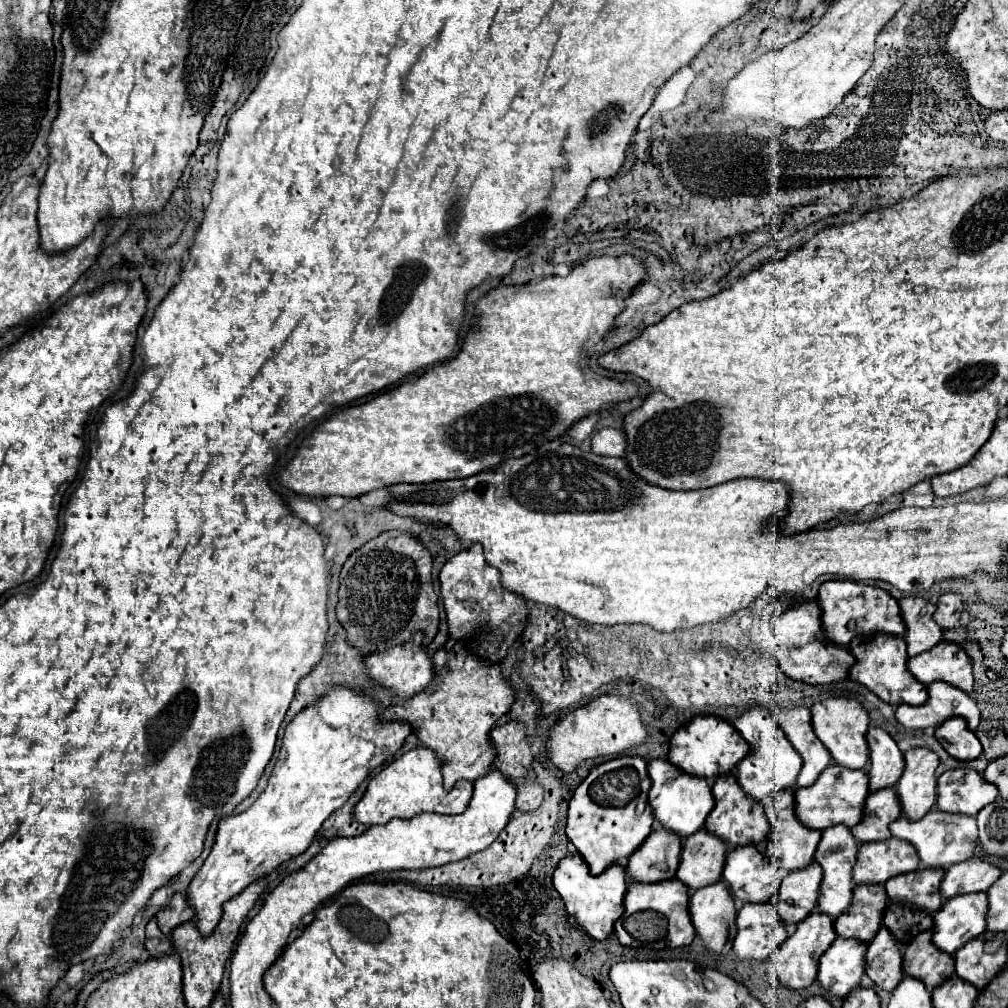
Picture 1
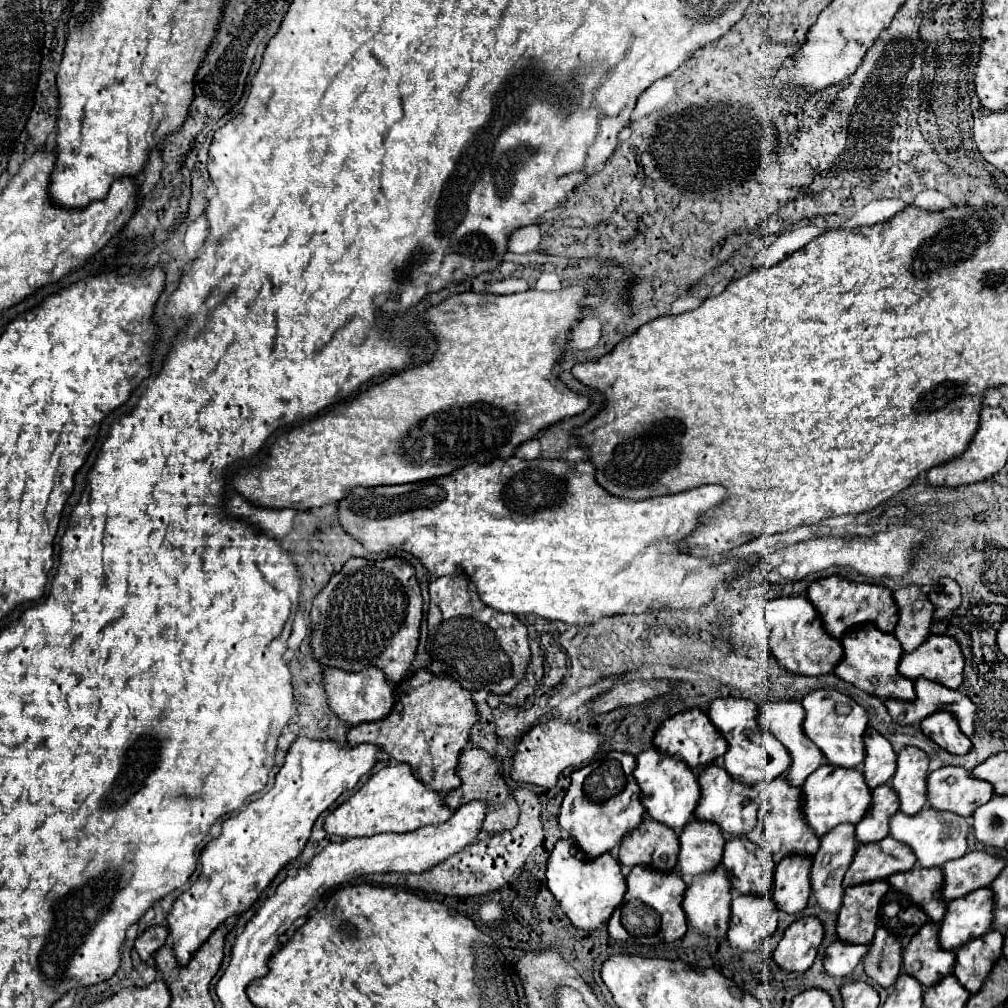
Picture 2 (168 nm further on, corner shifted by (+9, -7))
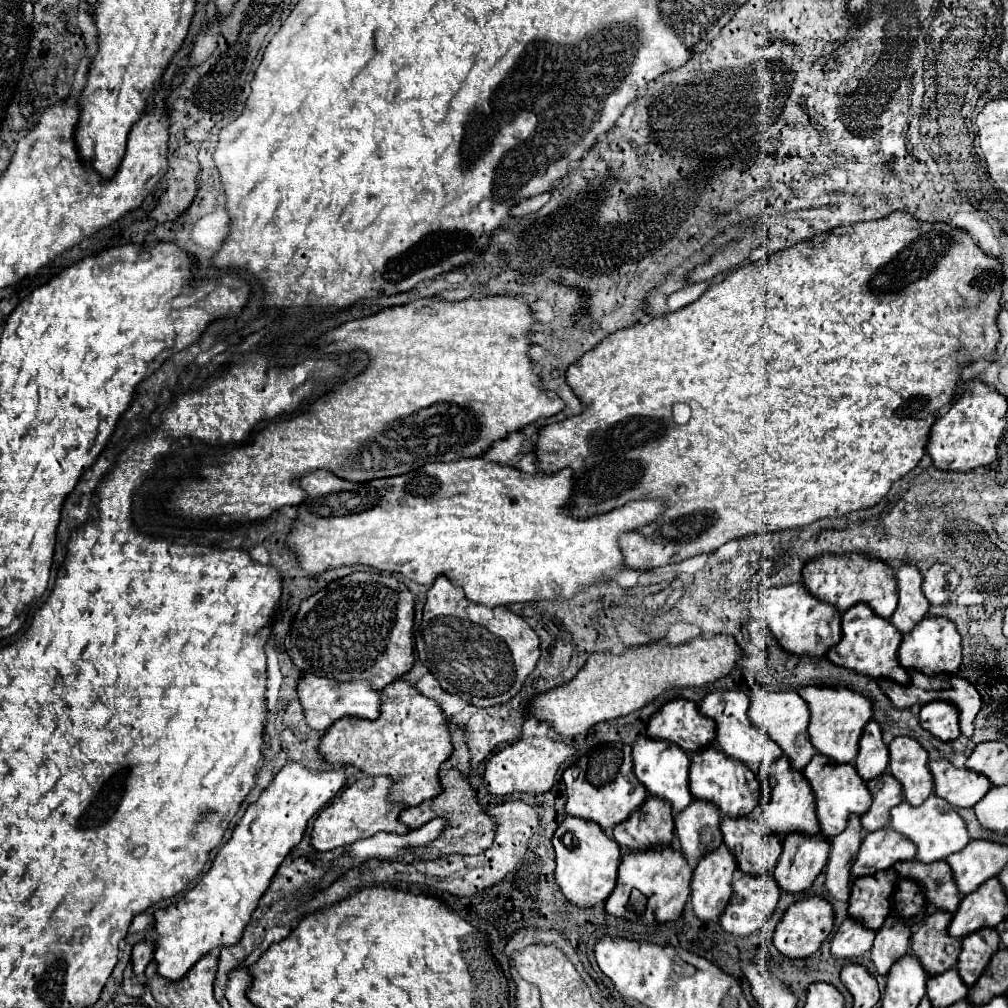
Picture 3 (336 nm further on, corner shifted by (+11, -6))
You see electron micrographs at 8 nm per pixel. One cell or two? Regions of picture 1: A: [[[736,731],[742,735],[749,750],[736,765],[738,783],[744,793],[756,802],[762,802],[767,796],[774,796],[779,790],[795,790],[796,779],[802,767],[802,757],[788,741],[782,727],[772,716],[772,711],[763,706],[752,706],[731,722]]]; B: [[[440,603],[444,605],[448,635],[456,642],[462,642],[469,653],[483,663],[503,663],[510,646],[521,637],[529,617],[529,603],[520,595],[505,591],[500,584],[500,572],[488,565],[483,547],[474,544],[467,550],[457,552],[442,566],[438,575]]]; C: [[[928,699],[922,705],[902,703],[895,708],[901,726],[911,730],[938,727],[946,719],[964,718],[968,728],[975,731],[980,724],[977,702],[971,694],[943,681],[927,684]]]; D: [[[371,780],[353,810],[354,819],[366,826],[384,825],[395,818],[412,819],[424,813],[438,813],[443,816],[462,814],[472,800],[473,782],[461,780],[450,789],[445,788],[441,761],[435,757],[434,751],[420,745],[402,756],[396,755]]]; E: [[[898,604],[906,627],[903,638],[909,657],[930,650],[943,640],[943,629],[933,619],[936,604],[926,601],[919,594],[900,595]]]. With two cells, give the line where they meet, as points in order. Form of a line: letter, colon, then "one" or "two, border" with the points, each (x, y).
A: one
B: one
C: one
D: one
E: one

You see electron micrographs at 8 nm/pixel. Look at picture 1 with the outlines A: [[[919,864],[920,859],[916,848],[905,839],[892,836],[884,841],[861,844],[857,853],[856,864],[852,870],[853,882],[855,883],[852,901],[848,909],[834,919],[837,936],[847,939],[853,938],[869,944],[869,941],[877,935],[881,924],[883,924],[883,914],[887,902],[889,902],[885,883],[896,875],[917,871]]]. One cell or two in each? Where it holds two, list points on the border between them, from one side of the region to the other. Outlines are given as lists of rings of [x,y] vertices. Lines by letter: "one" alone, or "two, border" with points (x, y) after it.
A: two, border (855, 884), (870, 883), (884, 884)

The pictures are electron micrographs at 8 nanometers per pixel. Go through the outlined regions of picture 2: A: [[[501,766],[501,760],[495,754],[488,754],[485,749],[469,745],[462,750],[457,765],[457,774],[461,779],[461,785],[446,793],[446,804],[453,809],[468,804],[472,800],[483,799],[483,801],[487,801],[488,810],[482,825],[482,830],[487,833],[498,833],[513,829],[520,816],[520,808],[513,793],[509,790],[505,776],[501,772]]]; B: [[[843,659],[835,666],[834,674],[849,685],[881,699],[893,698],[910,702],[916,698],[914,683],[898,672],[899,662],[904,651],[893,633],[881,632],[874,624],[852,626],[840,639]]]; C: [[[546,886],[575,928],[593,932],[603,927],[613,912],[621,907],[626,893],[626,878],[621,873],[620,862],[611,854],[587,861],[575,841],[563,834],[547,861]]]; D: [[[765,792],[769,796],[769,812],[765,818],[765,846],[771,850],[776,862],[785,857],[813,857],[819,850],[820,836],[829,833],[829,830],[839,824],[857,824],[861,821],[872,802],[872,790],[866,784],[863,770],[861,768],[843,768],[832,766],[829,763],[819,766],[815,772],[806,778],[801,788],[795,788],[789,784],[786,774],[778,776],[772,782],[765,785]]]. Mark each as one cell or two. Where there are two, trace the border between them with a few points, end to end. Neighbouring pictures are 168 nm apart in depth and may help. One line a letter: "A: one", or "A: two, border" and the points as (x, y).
A: one
B: one
C: one
D: two, border (801, 788), (800, 814), (807, 825), (819, 837)

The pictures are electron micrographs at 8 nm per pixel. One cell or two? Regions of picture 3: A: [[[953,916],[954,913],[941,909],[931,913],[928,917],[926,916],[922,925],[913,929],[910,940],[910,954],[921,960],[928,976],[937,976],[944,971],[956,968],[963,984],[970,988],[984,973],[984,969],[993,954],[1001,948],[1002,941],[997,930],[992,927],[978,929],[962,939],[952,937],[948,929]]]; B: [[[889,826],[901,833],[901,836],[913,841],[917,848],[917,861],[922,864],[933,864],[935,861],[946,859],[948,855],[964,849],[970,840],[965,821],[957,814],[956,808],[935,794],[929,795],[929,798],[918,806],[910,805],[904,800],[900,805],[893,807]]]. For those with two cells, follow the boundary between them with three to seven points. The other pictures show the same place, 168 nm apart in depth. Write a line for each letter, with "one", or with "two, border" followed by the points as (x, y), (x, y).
A: two, border (961, 939), (961, 948), (955, 963), (956, 967)
B: one

